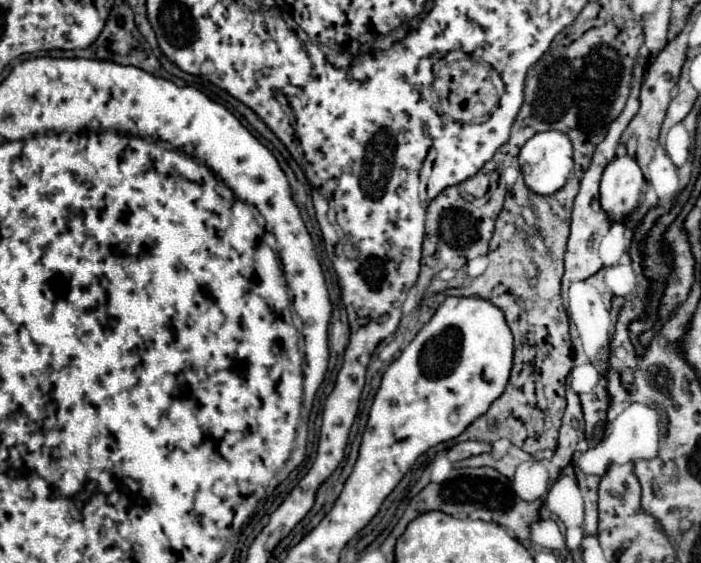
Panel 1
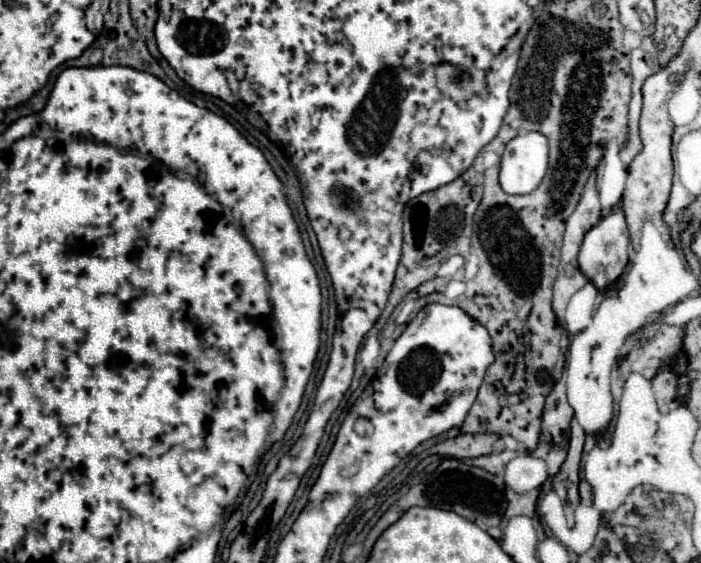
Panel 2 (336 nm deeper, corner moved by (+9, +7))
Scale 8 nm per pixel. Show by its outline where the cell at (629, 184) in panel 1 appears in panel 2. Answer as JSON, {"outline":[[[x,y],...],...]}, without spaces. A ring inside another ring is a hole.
{"outline":[[[616,204],[612,208],[612,214],[602,218],[598,222],[598,226],[594,226],[586,234],[584,244],[580,248],[580,256],[578,256],[578,268],[598,290],[608,290],[624,272],[624,268],[628,264],[628,252],[630,252],[630,236],[628,236],[622,208],[620,208],[620,204]]]}

